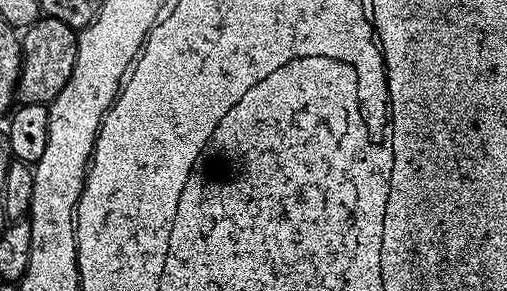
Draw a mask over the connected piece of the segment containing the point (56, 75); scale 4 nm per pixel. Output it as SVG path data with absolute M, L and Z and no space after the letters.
M42 16L39 21L25 29L21 37L21 65L20 76L17 82L17 99L21 105L26 103L51 105L58 94L62 92L69 83L70 76L74 72L74 63L77 60L77 31L70 28L68 24L58 20Z

